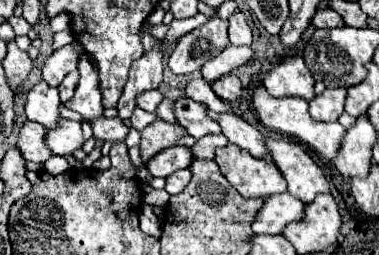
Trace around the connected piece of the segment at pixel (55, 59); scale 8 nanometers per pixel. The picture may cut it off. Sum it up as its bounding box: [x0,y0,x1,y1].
[41,42,81,88]

